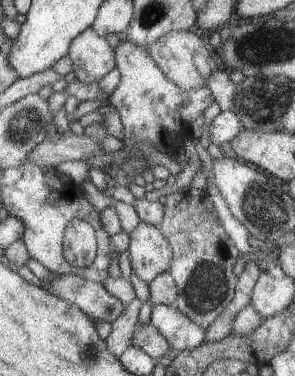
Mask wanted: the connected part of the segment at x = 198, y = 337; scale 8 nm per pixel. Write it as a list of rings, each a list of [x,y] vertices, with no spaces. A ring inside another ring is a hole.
[[[153,304],[149,322],[175,352],[191,350],[205,341],[205,329],[193,324],[172,305]]]

